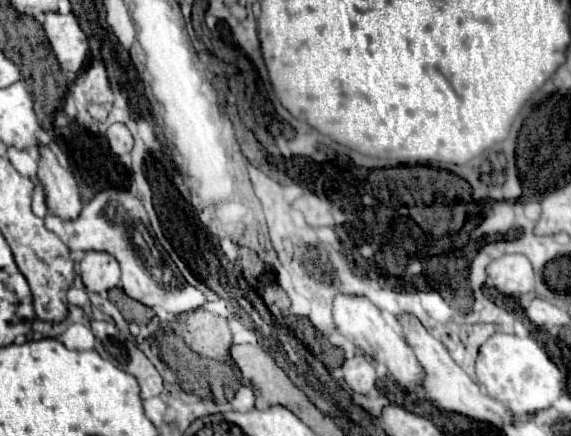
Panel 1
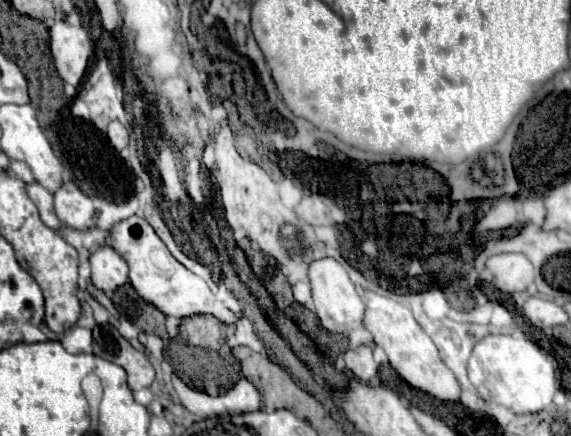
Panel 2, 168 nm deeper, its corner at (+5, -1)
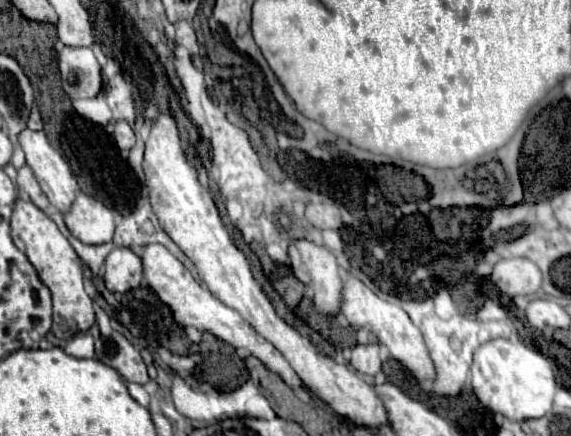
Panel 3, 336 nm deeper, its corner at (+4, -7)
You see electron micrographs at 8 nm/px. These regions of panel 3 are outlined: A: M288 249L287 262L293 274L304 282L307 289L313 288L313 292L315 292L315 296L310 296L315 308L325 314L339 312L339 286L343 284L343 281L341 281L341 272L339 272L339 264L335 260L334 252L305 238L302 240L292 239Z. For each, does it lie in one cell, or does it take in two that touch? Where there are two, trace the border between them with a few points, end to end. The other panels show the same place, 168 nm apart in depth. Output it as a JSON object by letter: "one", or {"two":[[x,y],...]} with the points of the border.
{"A":"one"}

